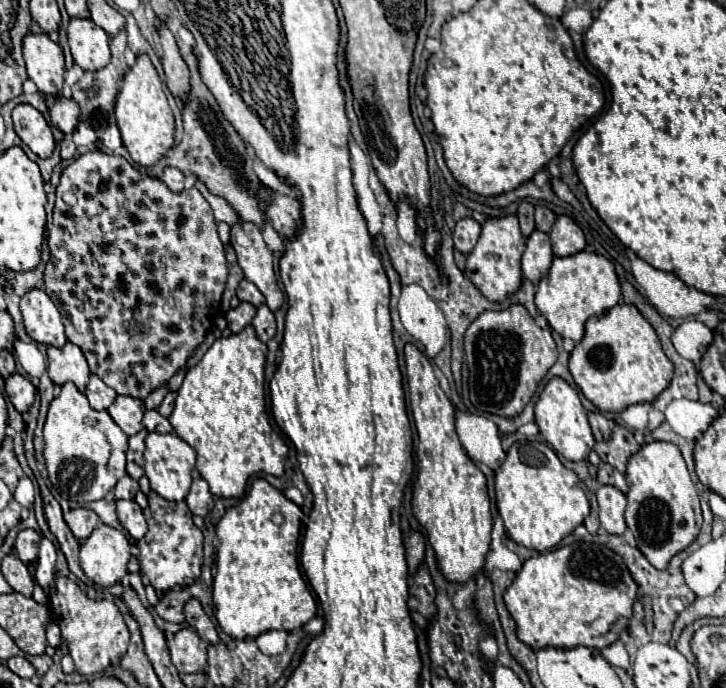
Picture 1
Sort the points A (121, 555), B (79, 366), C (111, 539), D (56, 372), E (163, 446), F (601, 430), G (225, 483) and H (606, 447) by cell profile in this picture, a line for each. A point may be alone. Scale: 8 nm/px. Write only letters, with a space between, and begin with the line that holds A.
A C
B D
E
F
G
H

